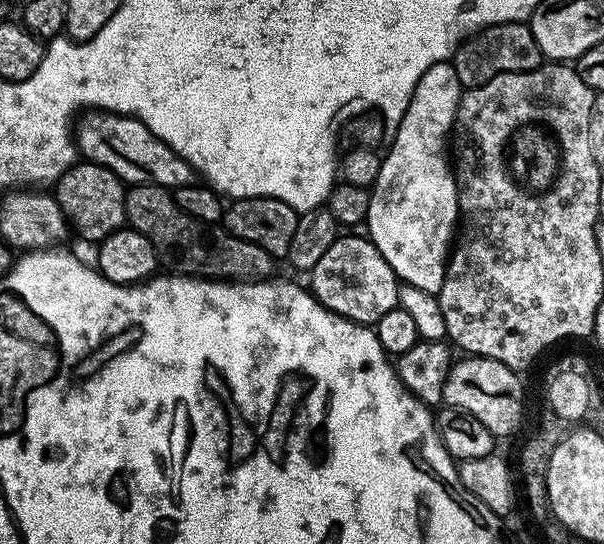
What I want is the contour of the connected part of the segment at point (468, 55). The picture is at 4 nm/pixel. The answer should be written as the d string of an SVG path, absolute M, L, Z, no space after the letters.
M527 23L493 24L492 27L483 29L471 37L467 42L456 49L451 64L458 74L461 89L467 90L482 86L490 78L503 72L529 72L545 63L546 58L534 42L534 34Z

